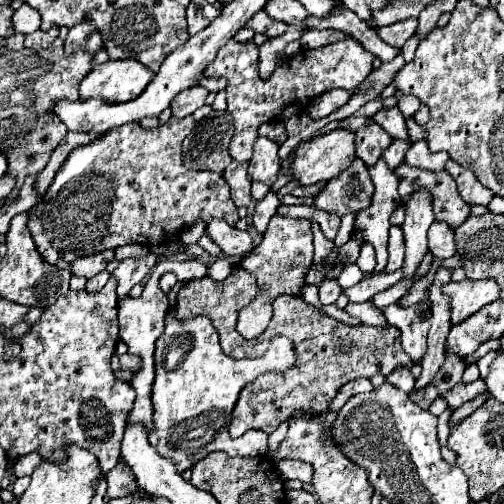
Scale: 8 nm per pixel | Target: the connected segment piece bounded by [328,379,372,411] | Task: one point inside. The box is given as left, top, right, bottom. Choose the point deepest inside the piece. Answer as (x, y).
(351, 388)

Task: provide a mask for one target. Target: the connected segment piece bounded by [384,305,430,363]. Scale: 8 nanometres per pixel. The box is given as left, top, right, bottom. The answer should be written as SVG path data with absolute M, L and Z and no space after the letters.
M388 305L384 309L386 321L394 323L402 333L402 347L404 351L414 359L414 363L420 363L426 353L426 335L430 329L430 321L424 321L416 315L416 307L398 307Z

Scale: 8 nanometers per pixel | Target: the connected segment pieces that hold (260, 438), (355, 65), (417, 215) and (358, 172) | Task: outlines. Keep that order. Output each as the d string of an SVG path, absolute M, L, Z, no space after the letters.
M176 287L168 293L170 311L166 315L166 331L156 341L156 379L152 383L152 407L154 407L154 429L148 439L158 449L160 455L172 459L178 471L192 469L200 459L212 451L224 451L228 455L260 457L266 455L268 434L250 430L242 437L228 435L232 409L236 405L238 393L260 373L284 371L294 365L296 354L290 339L274 337L266 355L258 359L232 359L228 357L220 343L218 333L208 317L196 317L186 321L174 319L174 299Z
M346 39L334 45L306 49L296 57L288 59L268 81L258 77L258 47L252 41L240 43L230 41L220 49L218 57L204 69L204 77L226 77L228 79L228 113L234 117L236 133L230 143L230 155L236 161L248 161L252 157L254 143L258 139L258 127L262 123L272 123L288 119L294 113L302 113L312 99L336 87L358 87L372 71L374 55L366 51L356 39Z
M424 189L414 191L410 199L404 203L404 207L406 207L406 221L402 225L402 231L406 239L406 259L402 271L404 277L410 277L414 275L422 257L428 253L426 233L434 221L432 195L428 195L428 191Z
M356 159L342 175L330 179L326 187L316 195L316 207L344 215L348 211L362 211L372 203L374 187L362 159Z

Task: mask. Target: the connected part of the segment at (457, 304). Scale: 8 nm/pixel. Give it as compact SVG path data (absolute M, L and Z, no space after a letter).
M492 279L482 281L460 281L444 285L444 293L452 297L452 323L462 323L484 305L500 299L500 285Z

